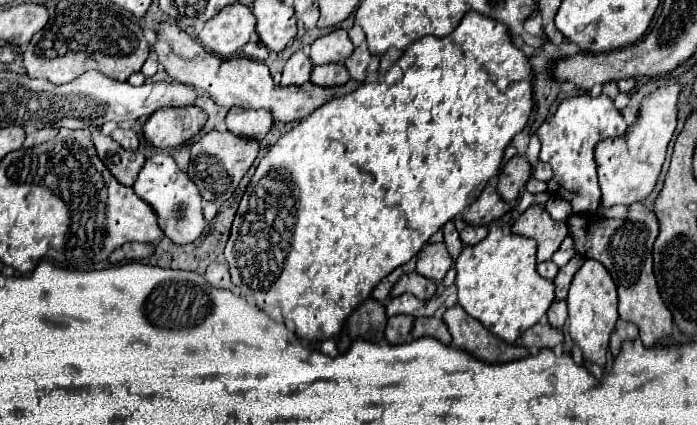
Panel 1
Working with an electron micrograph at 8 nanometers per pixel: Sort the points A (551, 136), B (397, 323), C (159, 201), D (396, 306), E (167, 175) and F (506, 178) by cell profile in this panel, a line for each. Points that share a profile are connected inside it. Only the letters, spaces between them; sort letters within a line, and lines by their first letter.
A
B
C E
D
F

